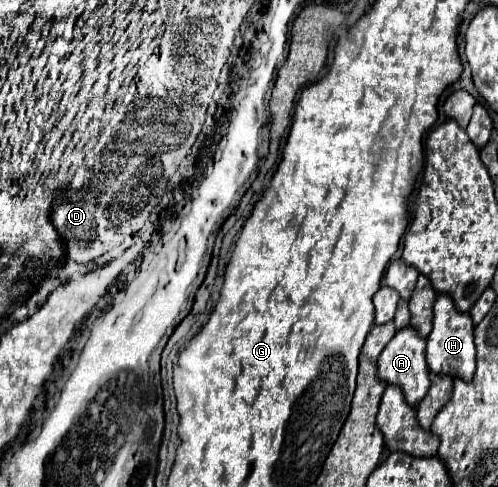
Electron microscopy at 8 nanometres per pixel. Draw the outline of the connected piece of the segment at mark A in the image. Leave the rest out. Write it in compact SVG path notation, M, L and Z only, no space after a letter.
M412 327L400 329L390 339L390 343L384 347L384 351L380 353L378 363L376 363L376 377L382 379L384 383L398 385L404 393L406 403L410 403L412 407L416 407L420 403L420 399L426 395L426 391L430 387L430 371L428 371L428 365L424 363L424 343L426 343L426 339L418 337L418 333Z

